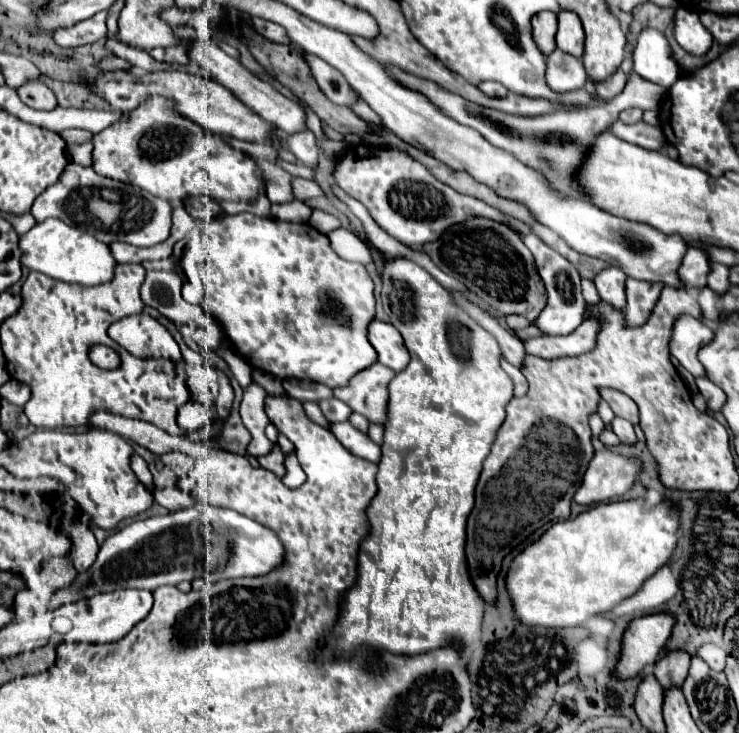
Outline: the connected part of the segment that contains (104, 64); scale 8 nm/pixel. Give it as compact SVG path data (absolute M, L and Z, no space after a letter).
M106 56L96 64L98 70L130 70L132 64L128 60L122 60L118 56Z

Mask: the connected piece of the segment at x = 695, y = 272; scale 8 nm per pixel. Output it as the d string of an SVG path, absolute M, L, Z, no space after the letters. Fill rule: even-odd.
M688 248L680 266L680 278L688 288L704 288L710 274L710 256L706 250Z

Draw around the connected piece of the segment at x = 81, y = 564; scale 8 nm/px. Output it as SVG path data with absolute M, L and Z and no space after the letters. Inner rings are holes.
M72 520L66 528L66 534L70 536L74 548L70 552L72 556L72 562L74 562L74 568L78 572L84 572L86 568L94 563L98 554L98 544L96 544L96 538L94 534L84 526L80 524L78 520Z

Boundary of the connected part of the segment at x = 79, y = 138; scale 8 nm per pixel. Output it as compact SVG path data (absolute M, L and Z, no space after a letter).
M76 128L66 129L60 135L67 144L81 144L84 142L89 142L93 138L93 134L91 132Z

